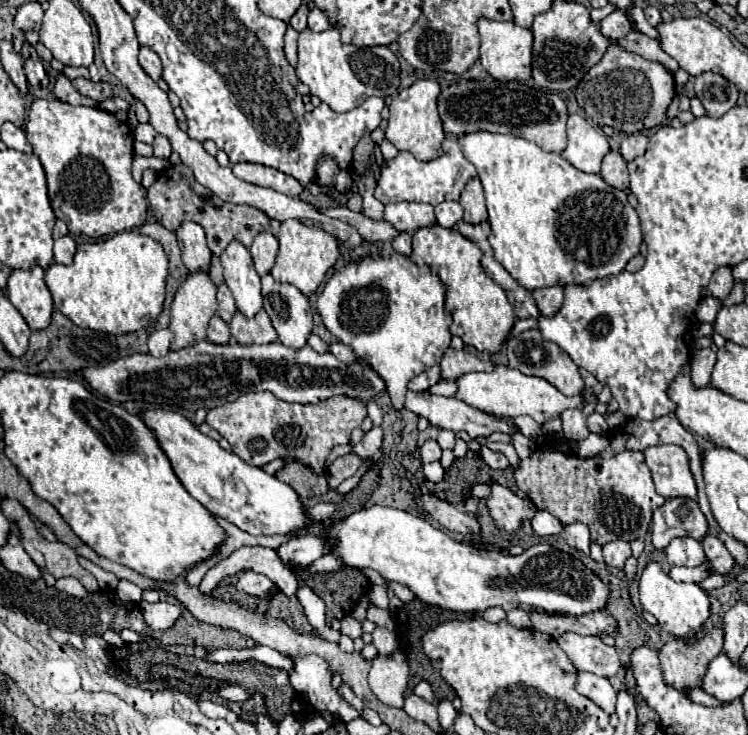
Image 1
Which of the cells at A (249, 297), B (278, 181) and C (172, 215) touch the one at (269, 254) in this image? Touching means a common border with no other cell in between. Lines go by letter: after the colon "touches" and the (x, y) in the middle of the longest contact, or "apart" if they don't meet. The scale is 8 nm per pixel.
A: touches (253, 262)
B: apart
C: touches (256, 235)

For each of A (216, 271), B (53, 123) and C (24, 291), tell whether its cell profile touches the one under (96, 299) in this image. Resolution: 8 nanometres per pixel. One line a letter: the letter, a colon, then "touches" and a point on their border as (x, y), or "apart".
A: apart
B: touches (113, 234)
C: touches (48, 290)

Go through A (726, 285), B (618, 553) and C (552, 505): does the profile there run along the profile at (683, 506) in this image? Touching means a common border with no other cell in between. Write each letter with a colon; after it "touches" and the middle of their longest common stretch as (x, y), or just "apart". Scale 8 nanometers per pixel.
A: apart
B: apart
C: touches (653, 514)

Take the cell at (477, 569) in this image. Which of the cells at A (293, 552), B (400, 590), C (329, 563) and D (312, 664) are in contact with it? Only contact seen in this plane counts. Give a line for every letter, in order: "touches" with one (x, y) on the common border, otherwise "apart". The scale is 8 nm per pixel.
A: touches (331, 535)
B: touches (406, 586)
C: touches (338, 556)
D: apart

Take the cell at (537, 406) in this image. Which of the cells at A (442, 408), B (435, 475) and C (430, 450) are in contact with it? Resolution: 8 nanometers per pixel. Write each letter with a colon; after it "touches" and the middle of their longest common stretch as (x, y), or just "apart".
A: touches (470, 405)
B: apart
C: apart

